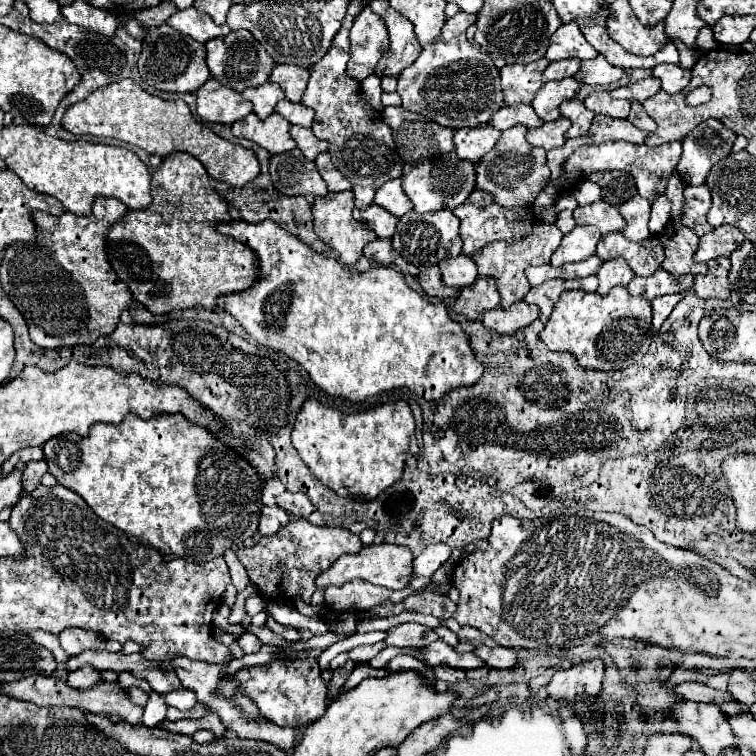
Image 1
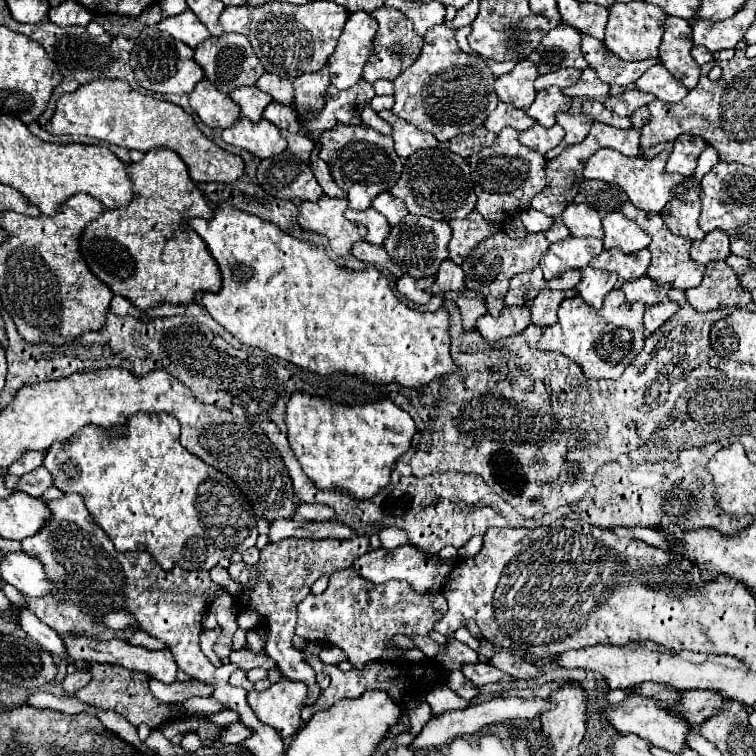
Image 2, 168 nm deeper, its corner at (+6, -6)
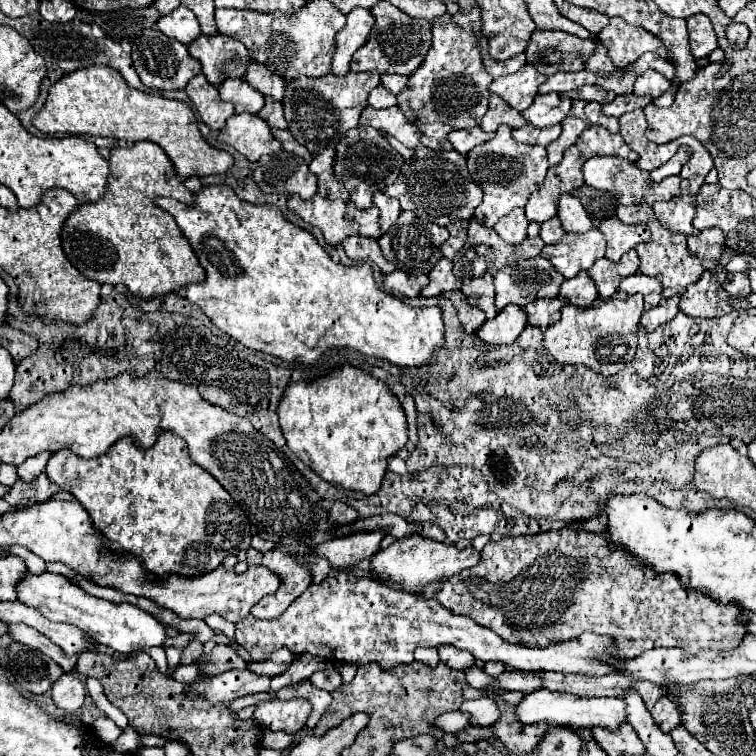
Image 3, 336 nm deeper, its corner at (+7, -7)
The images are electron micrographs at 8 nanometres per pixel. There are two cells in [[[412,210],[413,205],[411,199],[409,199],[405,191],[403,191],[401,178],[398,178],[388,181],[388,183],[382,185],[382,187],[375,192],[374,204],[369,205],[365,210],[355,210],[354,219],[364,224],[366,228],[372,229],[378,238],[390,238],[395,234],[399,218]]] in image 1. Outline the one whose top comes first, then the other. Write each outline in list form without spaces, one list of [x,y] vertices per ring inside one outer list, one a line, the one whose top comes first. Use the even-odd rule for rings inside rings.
[[[401,178],[392,179],[385,185],[382,185],[375,192],[374,204],[389,211],[397,218],[403,217],[408,211],[413,210],[411,199],[403,191]]]
[[[377,204],[369,205],[365,210],[355,210],[354,219],[372,229],[378,238],[393,237],[399,221],[399,218]]]

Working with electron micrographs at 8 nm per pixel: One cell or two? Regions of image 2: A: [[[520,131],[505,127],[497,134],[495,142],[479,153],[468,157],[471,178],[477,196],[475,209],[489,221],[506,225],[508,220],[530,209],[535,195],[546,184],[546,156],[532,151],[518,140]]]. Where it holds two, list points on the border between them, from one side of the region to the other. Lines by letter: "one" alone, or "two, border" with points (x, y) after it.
A: one

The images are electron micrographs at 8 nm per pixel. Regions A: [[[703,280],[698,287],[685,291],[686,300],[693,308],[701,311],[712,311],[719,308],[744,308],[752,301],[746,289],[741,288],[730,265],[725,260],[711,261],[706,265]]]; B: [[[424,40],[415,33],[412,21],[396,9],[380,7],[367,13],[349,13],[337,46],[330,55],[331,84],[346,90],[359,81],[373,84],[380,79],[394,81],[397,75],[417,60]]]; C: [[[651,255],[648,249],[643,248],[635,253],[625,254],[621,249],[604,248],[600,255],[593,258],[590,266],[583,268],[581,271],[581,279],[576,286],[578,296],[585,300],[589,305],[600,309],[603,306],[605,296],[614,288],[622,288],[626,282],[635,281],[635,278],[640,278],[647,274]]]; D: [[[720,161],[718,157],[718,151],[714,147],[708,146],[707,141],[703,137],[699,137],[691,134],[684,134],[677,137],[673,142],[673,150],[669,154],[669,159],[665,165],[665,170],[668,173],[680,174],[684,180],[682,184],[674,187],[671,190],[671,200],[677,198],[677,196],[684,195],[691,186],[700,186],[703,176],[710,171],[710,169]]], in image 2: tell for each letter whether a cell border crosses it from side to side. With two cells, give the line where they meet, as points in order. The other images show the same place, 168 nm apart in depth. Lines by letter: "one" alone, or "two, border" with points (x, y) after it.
A: one
B: two, border (370, 13), (376, 21), (377, 27), (373, 39), (372, 52), (362, 69), (363, 79)
C: two, border (589, 266), (613, 271), (617, 275), (616, 287)
D: two, border (707, 145), (696, 160), (694, 171), (684, 178)

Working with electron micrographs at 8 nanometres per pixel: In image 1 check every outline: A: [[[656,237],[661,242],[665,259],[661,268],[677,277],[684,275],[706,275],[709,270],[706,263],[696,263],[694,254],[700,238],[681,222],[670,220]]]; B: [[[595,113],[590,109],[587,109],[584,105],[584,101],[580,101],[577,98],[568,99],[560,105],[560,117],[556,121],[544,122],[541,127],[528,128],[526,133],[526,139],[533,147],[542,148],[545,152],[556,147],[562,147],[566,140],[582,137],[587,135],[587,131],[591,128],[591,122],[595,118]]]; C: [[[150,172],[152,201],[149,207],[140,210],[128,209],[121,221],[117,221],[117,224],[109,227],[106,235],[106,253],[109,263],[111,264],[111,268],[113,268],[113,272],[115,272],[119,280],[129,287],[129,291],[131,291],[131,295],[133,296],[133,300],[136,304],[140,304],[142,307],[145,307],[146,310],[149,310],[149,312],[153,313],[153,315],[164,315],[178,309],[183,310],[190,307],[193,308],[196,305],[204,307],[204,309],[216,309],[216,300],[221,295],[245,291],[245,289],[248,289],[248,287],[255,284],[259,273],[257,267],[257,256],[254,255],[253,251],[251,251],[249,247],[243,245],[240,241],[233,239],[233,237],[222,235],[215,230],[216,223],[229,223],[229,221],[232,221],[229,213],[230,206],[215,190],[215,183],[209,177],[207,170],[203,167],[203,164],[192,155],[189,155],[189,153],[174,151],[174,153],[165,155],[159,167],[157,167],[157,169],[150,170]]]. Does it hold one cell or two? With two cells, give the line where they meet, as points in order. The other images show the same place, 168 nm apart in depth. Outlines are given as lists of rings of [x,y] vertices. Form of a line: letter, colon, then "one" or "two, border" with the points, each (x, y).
A: one
B: two, border (560, 116), (565, 116), (571, 123), (564, 133), (566, 139)
C: one

